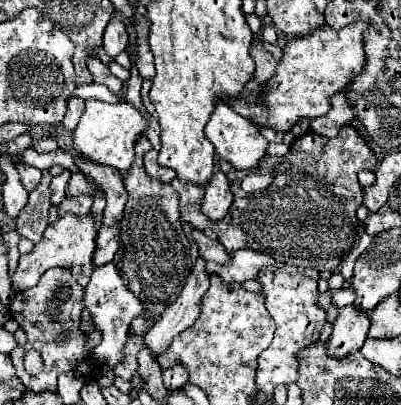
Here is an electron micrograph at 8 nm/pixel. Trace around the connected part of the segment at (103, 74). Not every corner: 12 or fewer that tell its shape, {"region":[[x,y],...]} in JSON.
{"region":[[88,57],[88,71],[94,83],[106,85],[112,93],[120,93],[122,85],[116,85],[98,57]]}

